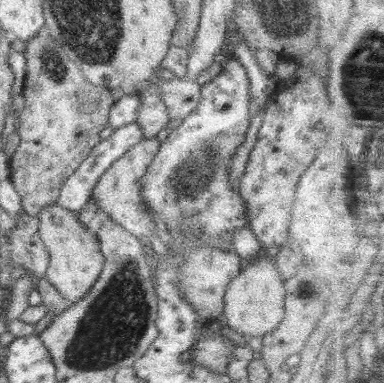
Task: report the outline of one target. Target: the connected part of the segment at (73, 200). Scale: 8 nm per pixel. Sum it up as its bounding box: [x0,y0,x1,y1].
[58,123,144,214]

